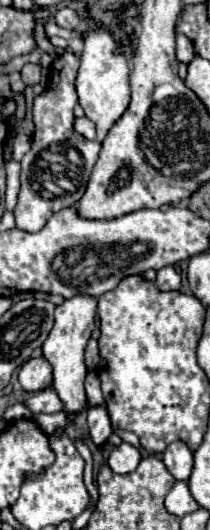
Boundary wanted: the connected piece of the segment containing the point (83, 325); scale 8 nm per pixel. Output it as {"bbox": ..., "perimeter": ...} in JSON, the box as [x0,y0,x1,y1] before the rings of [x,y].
{"bbox":[42,296,96,414],"perimeter":[[[74,296],[70,300],[64,300],[64,304],[56,306],[54,314],[54,326],[48,334],[48,338],[42,344],[42,354],[50,362],[54,370],[54,390],[58,392],[60,400],[64,402],[64,410],[70,410],[70,414],[76,414],[86,408],[86,392],[84,392],[84,378],[86,378],[86,366],[84,366],[84,348],[90,340],[90,334],[94,330],[94,318],[96,318],[96,298],[82,298]]]}

